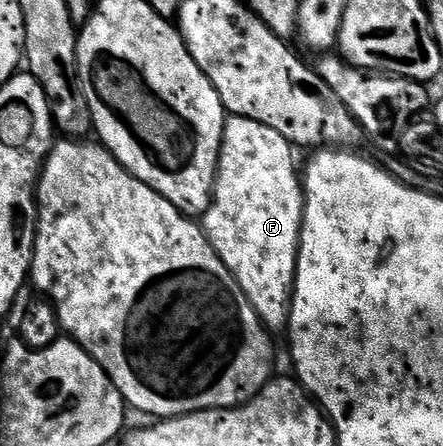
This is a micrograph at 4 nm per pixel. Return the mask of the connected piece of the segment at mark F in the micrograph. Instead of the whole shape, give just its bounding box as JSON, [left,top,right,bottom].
[201,116,303,331]

